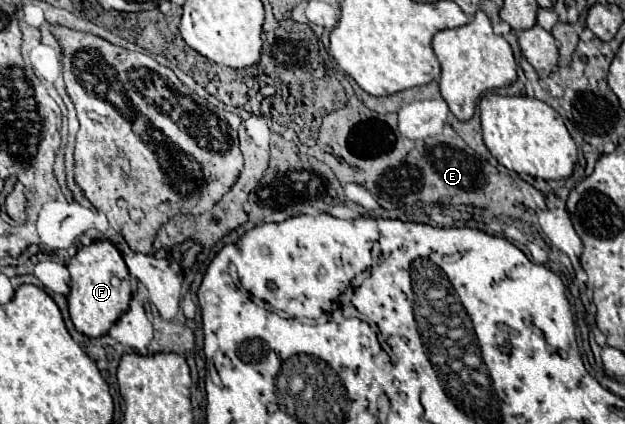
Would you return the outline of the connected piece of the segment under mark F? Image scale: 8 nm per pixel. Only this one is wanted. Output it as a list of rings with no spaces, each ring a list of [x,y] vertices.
[[[95,240],[89,246],[81,246],[77,254],[69,260],[67,270],[71,272],[71,292],[67,296],[69,314],[77,332],[97,338],[109,332],[111,324],[129,308],[133,282],[129,270],[109,240]]]

